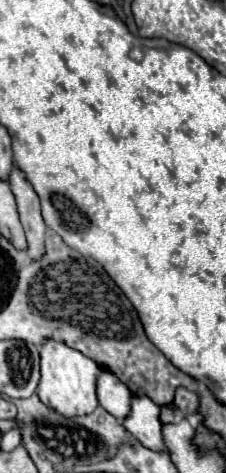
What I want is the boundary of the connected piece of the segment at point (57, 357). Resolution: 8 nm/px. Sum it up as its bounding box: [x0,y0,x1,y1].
[36,342,102,418]

